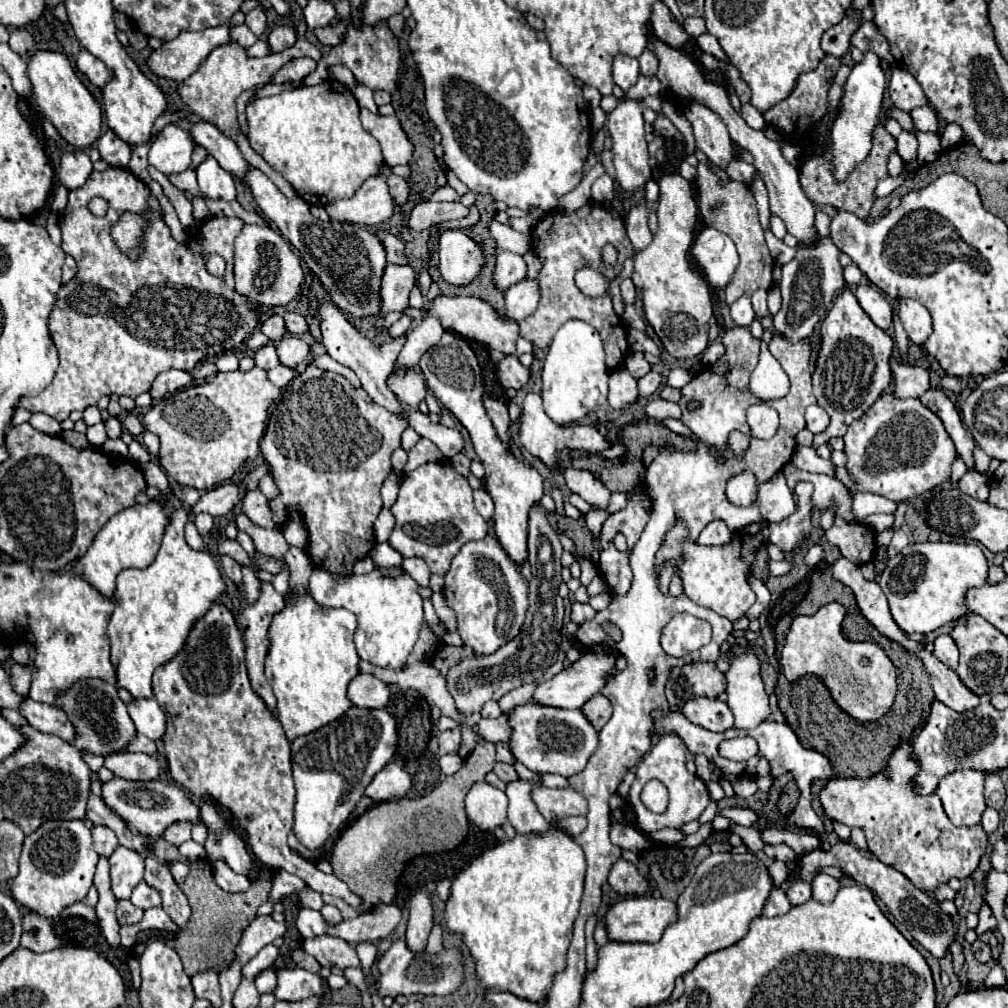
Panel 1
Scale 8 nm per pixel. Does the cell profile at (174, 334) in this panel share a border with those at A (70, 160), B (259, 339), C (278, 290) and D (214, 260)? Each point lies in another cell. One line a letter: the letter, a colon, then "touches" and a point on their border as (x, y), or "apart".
A: touches (84, 183)
B: touches (250, 333)
C: touches (233, 272)
D: touches (205, 266)

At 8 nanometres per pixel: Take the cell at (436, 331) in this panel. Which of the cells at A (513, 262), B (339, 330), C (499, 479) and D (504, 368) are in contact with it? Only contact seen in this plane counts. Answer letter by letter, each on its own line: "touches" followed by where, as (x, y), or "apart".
A: apart
B: touches (400, 351)
C: touches (429, 348)
D: apart

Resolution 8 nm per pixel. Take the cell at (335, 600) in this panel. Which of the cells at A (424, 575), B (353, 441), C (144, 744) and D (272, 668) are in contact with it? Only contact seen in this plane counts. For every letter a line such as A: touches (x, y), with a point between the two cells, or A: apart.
A: touches (410, 575)
B: touches (333, 572)
C: apart
D: touches (340, 608)

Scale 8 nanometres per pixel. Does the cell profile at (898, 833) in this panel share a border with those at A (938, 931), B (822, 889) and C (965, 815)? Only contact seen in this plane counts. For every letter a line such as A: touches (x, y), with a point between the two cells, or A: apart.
A: touches (898, 871)
B: apart
C: touches (949, 818)

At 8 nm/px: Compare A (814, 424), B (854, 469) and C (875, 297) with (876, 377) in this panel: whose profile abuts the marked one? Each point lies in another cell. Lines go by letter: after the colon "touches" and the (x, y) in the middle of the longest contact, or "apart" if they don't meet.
A: touches (827, 415)
B: touches (865, 412)
C: touches (867, 314)

